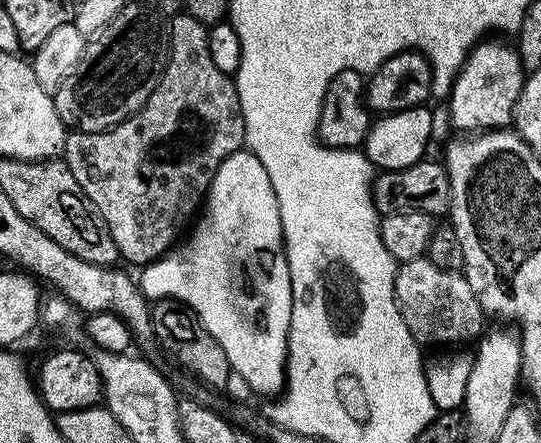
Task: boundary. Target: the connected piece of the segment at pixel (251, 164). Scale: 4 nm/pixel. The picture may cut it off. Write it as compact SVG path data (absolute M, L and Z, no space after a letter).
M241 150L228 156L222 166L218 166L202 215L195 224L196 229L187 233L189 236L185 244L177 243L153 264L143 265L141 272L144 273L138 276L140 290L152 302L171 298L187 304L196 313L200 325L215 338L222 350L226 350L230 368L246 378L251 391L256 396L275 397L283 393L286 387L292 279L284 251L278 198L274 194L274 186L270 186L270 174L266 174L266 166L258 162L254 153Z

